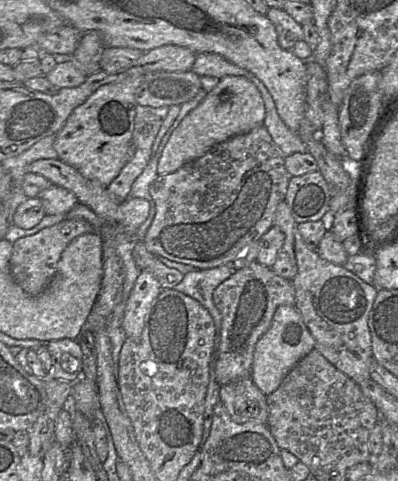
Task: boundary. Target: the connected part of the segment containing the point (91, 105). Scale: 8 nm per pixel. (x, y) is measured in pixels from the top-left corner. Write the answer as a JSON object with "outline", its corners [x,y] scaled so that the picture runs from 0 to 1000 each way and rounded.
{"outline":[[[347,156],[264,175],[246,183],[209,216],[191,222],[151,272],[138,281],[133,308],[146,331],[191,349],[214,370],[231,378],[246,378],[256,387],[271,389],[317,337],[342,239],[339,193],[362,162],[364,156]]]}

